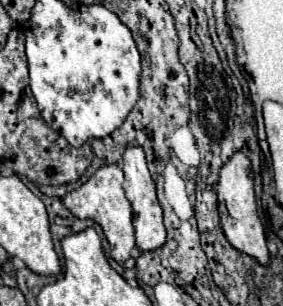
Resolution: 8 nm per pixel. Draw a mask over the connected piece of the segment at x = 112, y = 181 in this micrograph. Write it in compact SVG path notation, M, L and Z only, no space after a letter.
M112 164L112 166L102 166L88 182L84 182L78 190L68 192L62 202L64 206L76 216L76 218L90 218L94 222L98 222L104 230L104 236L108 238L110 244L110 256L116 262L126 262L136 246L134 242L134 226L132 226L132 208L128 198L124 196L122 190L122 182L124 182L124 174L122 170Z

